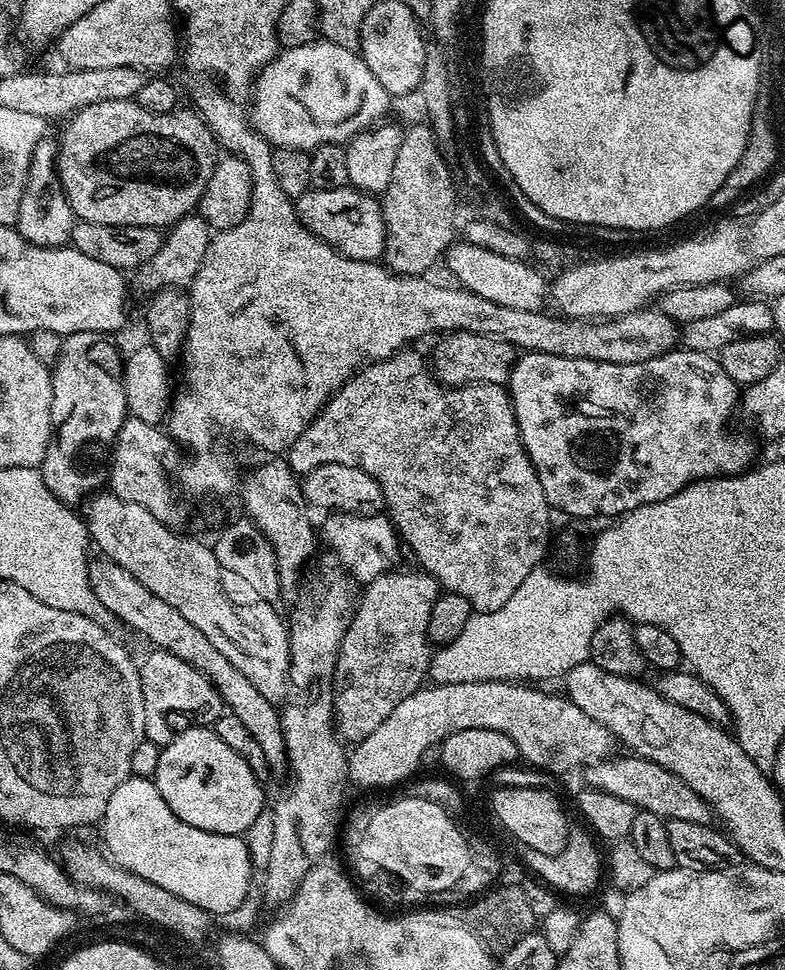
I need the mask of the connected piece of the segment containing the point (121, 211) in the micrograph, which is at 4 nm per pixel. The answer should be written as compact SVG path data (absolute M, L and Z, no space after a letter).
M135 99L94 102L67 121L69 124L64 133L58 136L56 174L77 221L98 222L106 226L150 226L164 230L199 205L206 182L210 182L210 174L214 174L218 145L199 111L184 107L177 107L176 111L166 114L150 114L150 110L142 110Z

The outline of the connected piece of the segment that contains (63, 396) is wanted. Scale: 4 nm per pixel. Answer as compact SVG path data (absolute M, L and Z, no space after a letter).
M75 332L63 337L61 352L54 365L52 374L52 415L53 434L48 443L44 460L40 464L40 473L50 490L61 500L66 494L76 494L80 499L84 484L93 484L97 490L105 487L108 474L78 478L72 468L72 456L78 444L86 438L110 438L115 445L118 430L122 430L130 413L126 402L126 390L122 379L122 356L116 353L109 337L103 332Z

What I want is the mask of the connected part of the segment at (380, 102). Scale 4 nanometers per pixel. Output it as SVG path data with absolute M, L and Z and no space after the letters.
M317 38L313 44L283 49L256 73L250 89L250 119L257 134L273 148L289 148L311 152L323 144L347 145L359 132L373 127L385 119L390 97L388 92L370 74L370 66L360 57L359 51L338 46L334 42Z

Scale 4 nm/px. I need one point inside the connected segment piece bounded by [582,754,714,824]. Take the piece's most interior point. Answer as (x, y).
(649, 787)

